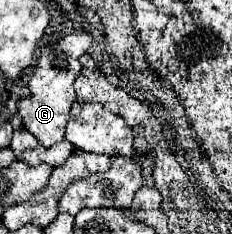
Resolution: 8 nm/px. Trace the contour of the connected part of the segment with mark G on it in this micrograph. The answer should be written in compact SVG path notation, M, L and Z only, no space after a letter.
M75 30L65 38L57 40L53 46L43 46L39 60L29 78L28 88L31 94L17 102L19 116L23 118L23 126L47 148L65 138L69 110L76 100L74 82L81 72L79 58L91 48L91 42L93 42L93 36L89 32Z

